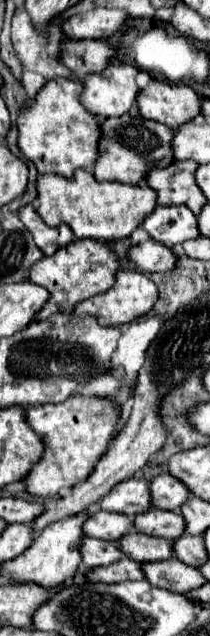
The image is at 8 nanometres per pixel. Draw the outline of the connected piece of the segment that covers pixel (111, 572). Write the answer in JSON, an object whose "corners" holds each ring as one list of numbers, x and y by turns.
{"corners":[[129,557,117,561,115,565,107,565,107,567,99,567,99,569,91,569,85,571,87,579,93,583,125,583,125,581,143,581,145,573,141,569,141,563,131,561]]}

